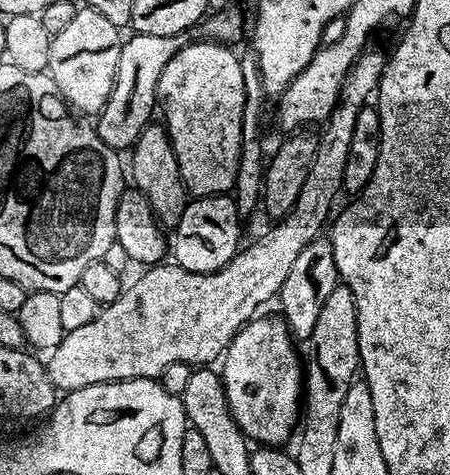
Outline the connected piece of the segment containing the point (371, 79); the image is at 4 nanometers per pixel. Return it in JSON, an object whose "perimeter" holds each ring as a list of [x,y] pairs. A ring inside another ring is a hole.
{"perimeter":[[[371,50],[361,54],[350,68],[340,89],[339,103],[323,123],[324,131],[319,131],[317,152],[298,200],[283,218],[272,224],[257,242],[249,246],[247,243],[237,250],[235,258],[209,274],[195,274],[175,264],[147,267],[129,290],[121,289],[118,300],[107,303],[90,324],[67,331],[62,344],[47,355],[46,369],[57,391],[126,378],[159,379],[166,364],[175,362],[187,362],[193,368],[212,364],[227,350],[239,330],[257,317],[271,298],[273,301],[279,295],[302,248],[325,233],[334,214],[332,205],[344,190],[342,172],[346,156],[350,156],[354,120],[358,120],[358,112],[375,95],[386,61],[383,53]]]}

